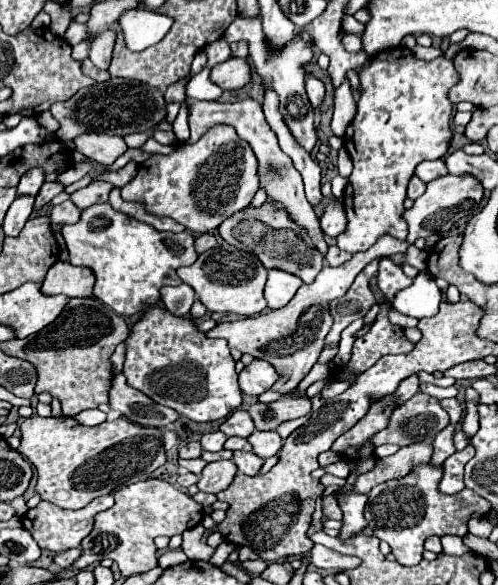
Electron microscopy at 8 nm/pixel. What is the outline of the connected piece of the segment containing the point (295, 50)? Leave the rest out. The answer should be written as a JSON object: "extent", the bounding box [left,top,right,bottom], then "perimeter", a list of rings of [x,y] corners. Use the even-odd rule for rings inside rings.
{"extent":[223,17,317,153],"perimeter":[[[237,17],[227,29],[225,29],[225,35],[223,35],[229,43],[233,41],[247,41],[249,43],[249,55],[257,67],[257,73],[263,77],[265,83],[271,83],[281,99],[281,115],[283,115],[283,121],[287,123],[291,135],[295,137],[295,141],[307,151],[311,153],[315,143],[317,143],[317,131],[315,131],[315,125],[313,125],[313,107],[305,95],[305,63],[311,61],[313,57],[313,49],[311,49],[311,37],[309,33],[303,33],[299,41],[291,43],[289,47],[285,47],[283,51],[279,53],[271,53],[269,47],[265,45],[265,39],[263,39],[263,29],[261,29],[261,17],[255,17],[255,19],[243,19],[243,17]]]}

